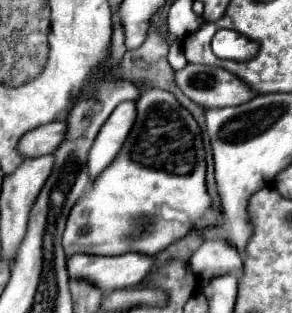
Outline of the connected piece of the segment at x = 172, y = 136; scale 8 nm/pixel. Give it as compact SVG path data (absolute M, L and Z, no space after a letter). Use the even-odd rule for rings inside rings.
M148 88L136 102L138 118L116 162L100 174L90 192L72 208L62 246L66 256L118 256L140 252L154 256L184 238L212 206L206 190L206 152L202 132L174 94Z

